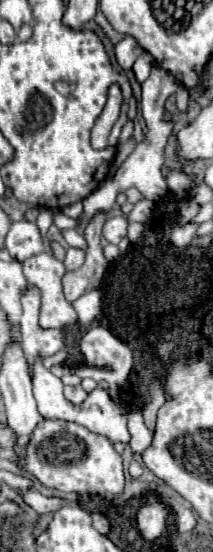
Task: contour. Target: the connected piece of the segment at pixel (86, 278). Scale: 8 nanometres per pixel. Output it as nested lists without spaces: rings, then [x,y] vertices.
[[[106,214],[94,216],[94,220],[86,226],[86,242],[88,242],[88,252],[86,252],[86,262],[78,270],[67,271],[62,278],[64,286],[64,296],[68,302],[78,300],[82,294],[100,288],[104,274],[108,270],[108,260],[102,250],[102,224],[106,220]]]

